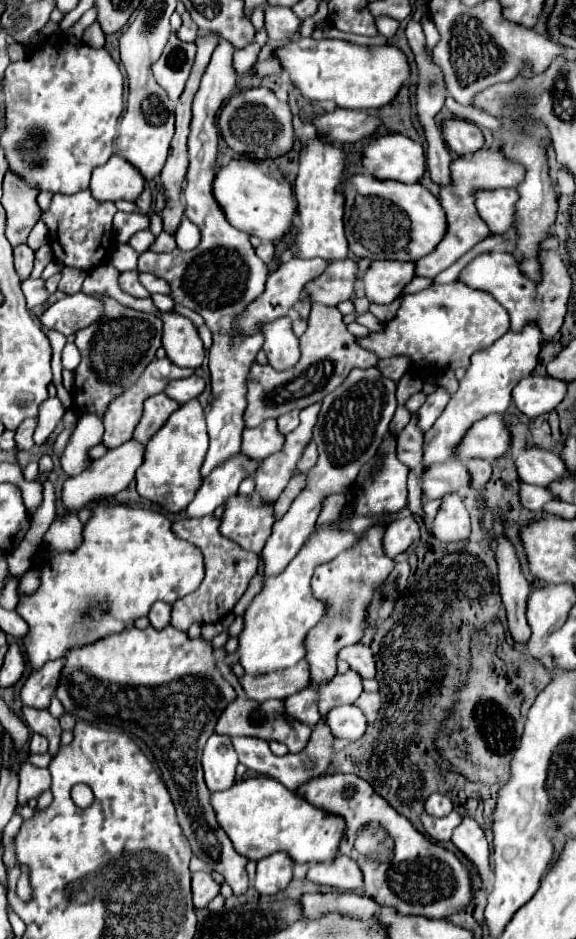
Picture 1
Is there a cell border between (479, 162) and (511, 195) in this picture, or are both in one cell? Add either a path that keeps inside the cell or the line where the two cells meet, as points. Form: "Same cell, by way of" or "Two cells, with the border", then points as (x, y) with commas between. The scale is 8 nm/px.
Two cells, with the border (492, 235), (487, 223), (479, 216), (479, 211), (475, 206), (476, 193), (498, 189), (516, 189)

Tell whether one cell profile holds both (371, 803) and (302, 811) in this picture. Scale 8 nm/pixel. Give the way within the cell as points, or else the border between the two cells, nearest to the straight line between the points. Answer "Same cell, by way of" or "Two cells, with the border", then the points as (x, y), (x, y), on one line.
Two cells, with the border (296, 791), (309, 804), (323, 809), (329, 814), (340, 816), (344, 820), (344, 832), (340, 839), (338, 855)

